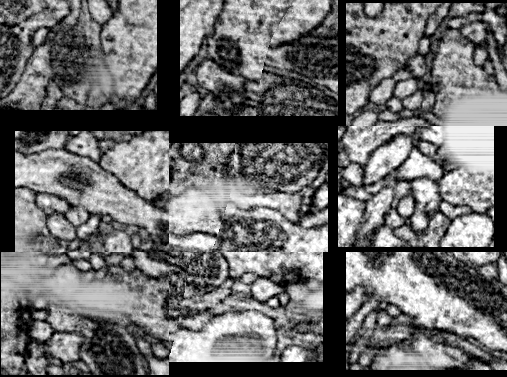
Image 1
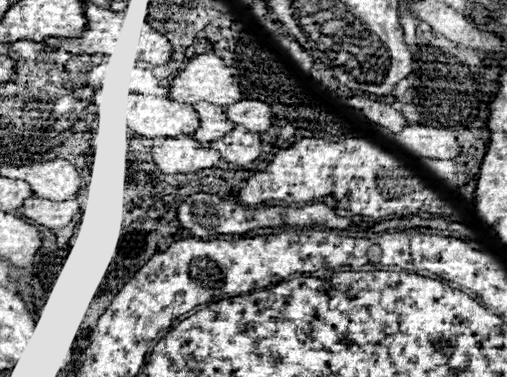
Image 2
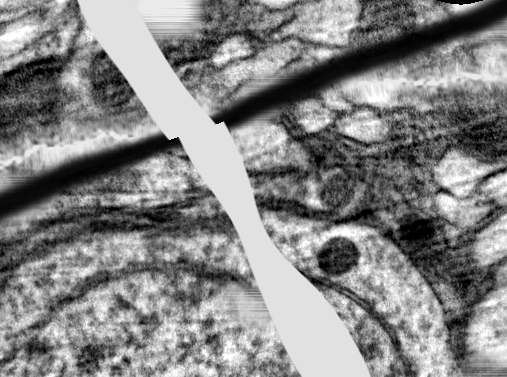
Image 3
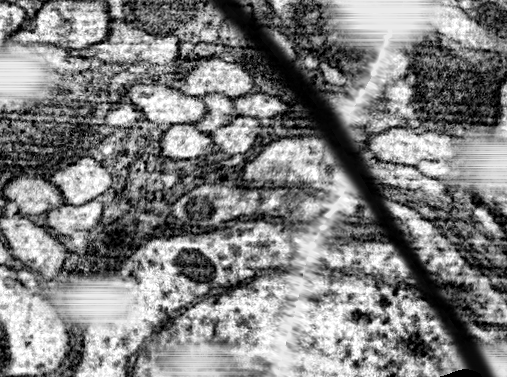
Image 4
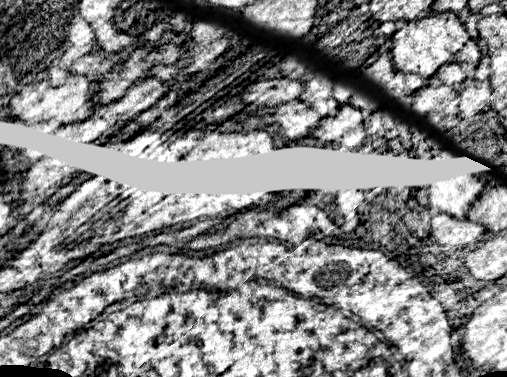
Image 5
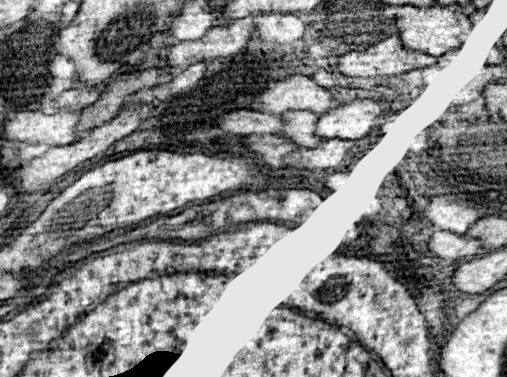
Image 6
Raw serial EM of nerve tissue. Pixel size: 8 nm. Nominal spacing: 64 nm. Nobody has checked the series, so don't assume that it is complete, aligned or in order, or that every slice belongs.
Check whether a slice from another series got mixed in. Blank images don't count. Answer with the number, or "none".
1

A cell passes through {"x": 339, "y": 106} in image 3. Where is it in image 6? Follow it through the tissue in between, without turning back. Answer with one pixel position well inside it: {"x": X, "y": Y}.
{"x": 298, "y": 127}

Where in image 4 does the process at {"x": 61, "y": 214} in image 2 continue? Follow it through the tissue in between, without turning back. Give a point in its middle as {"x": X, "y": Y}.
{"x": 65, "y": 221}

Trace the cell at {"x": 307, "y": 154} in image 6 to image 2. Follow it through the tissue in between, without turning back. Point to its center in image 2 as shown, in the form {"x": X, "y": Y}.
{"x": 180, "y": 156}

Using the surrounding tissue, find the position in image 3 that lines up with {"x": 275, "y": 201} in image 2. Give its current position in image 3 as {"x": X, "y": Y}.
{"x": 281, "y": 169}

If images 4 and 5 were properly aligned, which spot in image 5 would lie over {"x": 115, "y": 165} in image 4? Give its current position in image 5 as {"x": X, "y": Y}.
{"x": 431, "y": 150}

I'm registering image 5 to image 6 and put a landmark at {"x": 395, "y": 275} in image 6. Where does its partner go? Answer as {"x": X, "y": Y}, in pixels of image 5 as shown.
{"x": 397, "y": 264}

